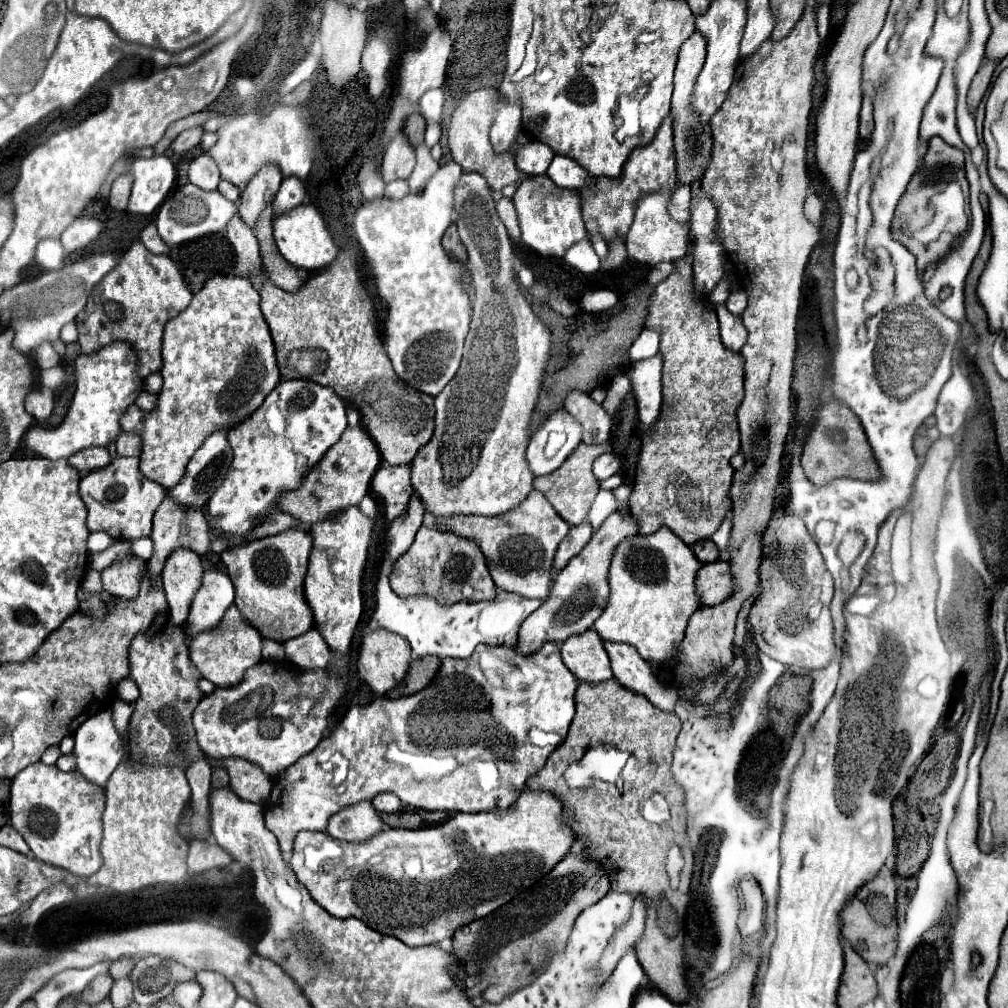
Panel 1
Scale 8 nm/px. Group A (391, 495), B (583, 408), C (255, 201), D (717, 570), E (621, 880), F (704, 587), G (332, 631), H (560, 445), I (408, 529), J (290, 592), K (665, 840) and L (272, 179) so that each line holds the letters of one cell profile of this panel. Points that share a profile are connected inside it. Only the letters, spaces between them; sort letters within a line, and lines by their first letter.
A
B
C L
D F
E K
G
H
I
J

